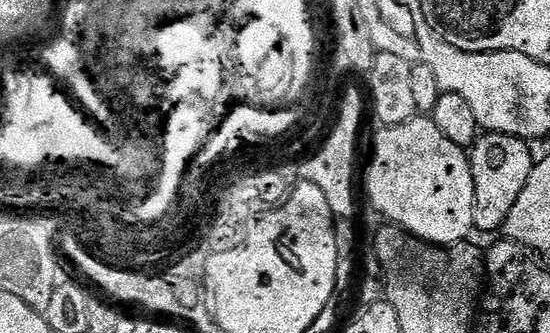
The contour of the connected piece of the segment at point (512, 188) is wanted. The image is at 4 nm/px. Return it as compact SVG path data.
M484 132L470 147L474 176L474 227L477 231L484 234L503 231L510 208L514 208L518 196L522 196L522 188L526 188L526 180L530 180L534 157L528 146L531 145L523 138Z

